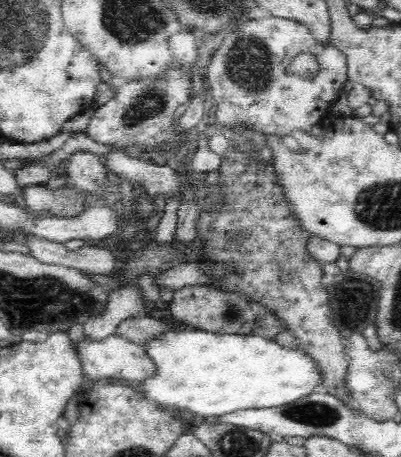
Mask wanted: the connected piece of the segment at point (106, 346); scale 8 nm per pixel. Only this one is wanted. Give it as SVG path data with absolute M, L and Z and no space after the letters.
M118 334L104 338L104 340L92 340L84 336L76 345L78 356L82 361L84 369L84 384L89 380L100 380L100 378L124 378L124 380L150 379L158 371L155 361L147 355L143 345L136 344L126 337Z

